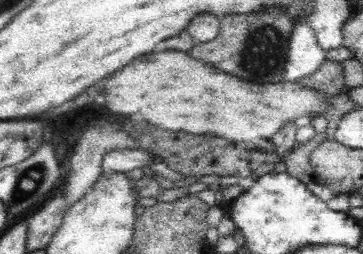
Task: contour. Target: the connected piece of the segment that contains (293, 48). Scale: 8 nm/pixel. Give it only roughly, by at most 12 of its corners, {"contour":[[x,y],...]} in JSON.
{"contour":[[296,19],[283,80],[310,76],[326,60],[314,29]]}

